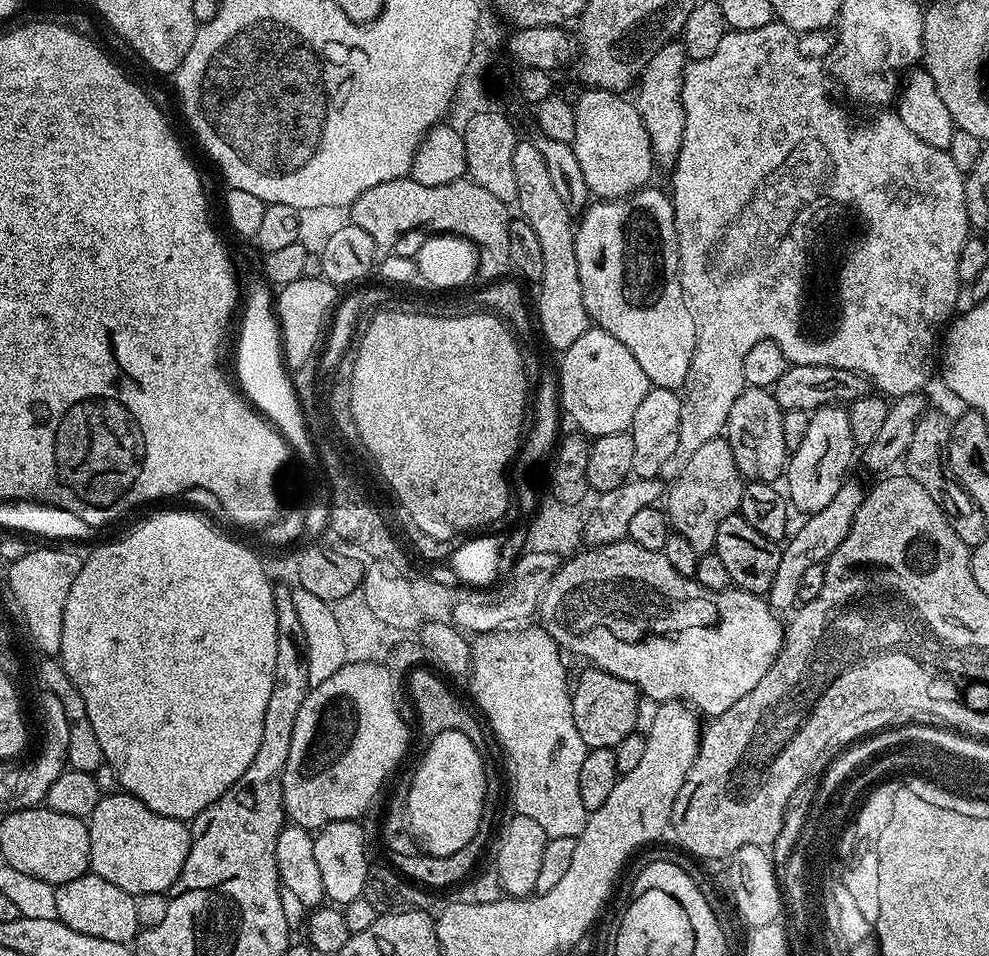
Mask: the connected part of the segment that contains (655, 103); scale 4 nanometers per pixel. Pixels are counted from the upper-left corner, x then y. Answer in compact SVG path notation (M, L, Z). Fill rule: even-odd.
M670 42L646 62L638 81L640 93L634 96L636 108L640 111L642 126L646 126L646 134L650 138L652 154L657 165L665 170L671 169L676 162L676 155L682 146L682 130L686 130L686 110L682 106L682 82L684 68L689 58L680 42Z

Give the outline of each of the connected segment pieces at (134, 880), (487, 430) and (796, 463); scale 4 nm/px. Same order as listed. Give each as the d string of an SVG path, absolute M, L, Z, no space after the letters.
M121 790L112 796L101 795L86 823L90 834L91 871L130 895L167 893L178 874L182 874L192 841L185 821L166 818Z
M379 312L369 322L360 345L355 350L354 359L350 365L352 385L346 392L354 425L358 428L358 434L361 435L366 450L376 461L383 483L394 493L399 507L401 509L404 507L408 511L409 518L413 520L411 523L414 527L430 534L430 538L441 540L455 536L463 537L472 532L471 528L480 528L483 524L492 524L495 520L502 519L504 511L508 508L508 494L510 498L508 463L517 459L518 449L522 444L522 433L526 428L524 407L527 409L530 404L530 386L528 390L528 376L524 373L524 360L520 357L520 348L511 334L513 335L509 325L499 320L497 316L488 315L487 312L472 312L469 316L455 316L454 318L430 318L401 312Z
M844 406L817 408L811 413L806 426L806 438L802 438L802 446L791 453L786 469L786 496L791 507L803 514L811 514L822 510L829 502L834 502L834 494L846 482L844 476L852 464L852 451L857 451L857 444L850 434L850 418Z

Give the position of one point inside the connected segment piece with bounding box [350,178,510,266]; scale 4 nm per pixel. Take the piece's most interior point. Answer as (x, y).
(460, 209)

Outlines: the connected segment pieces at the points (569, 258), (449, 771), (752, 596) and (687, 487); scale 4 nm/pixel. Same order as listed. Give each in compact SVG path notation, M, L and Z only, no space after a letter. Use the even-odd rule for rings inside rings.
M521 139L514 146L514 179L518 182L516 204L520 208L519 215L534 229L542 246L542 278L538 282L540 293L536 296L536 304L534 300L534 316L540 319L540 332L545 342L552 348L565 350L590 327L586 302L582 298L582 278L578 278L574 217L554 190L546 161L531 139Z
M446 730L431 737L427 744L428 749L425 750L424 757L415 765L420 777L412 787L413 816L409 826L423 851L431 856L445 856L454 854L454 850L462 850L462 846L476 839L476 832L482 826L483 820L480 819L484 816L484 795L488 792L488 776L484 773L481 749L476 748L466 734L458 730Z
M627 538L614 541L612 544L588 546L583 550L569 555L561 563L560 568L553 576L553 580L544 590L544 596L540 600L538 611L539 623L565 653L573 652L574 655L588 660L584 662L587 662L591 667L601 668L626 682L630 682L640 689L647 699L649 696L652 702L683 700L697 713L703 714L705 712L708 718L718 717L726 710L730 710L730 706L734 706L734 702L738 702L738 698L750 694L750 690L754 690L754 686L758 686L759 680L766 675L766 670L770 670L770 666L774 666L774 658L778 658L780 647L784 644L785 625L763 595L747 592L735 586L717 592L708 590L693 577L678 574L678 570L674 570L674 566L670 566L670 558L666 558L663 551L646 550L643 546L638 546Z
M723 435L710 438L693 456L684 463L681 472L675 473L676 480L666 492L666 511L671 531L686 538L696 553L711 552L716 547L718 526L726 518L737 515L742 502L742 490L746 478L740 473L738 462L734 462L734 450L730 450Z

